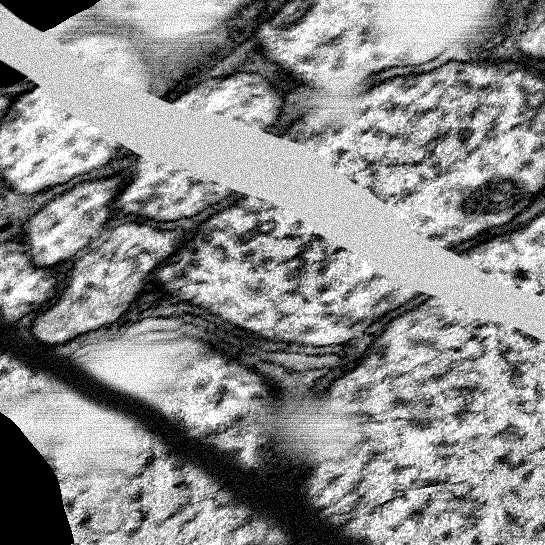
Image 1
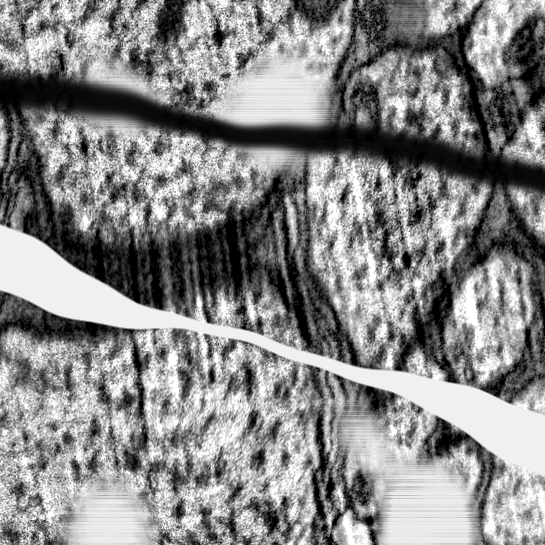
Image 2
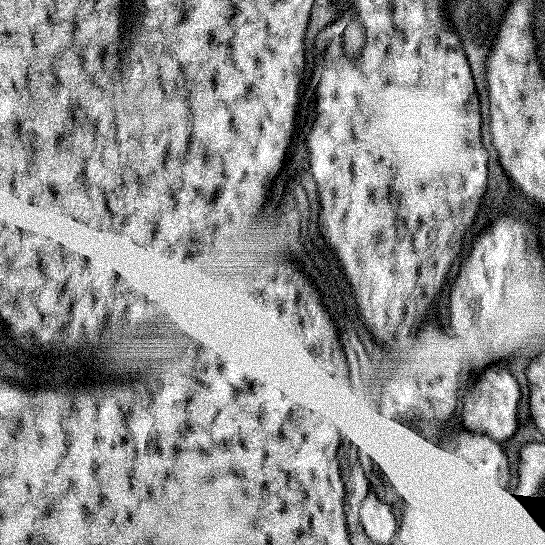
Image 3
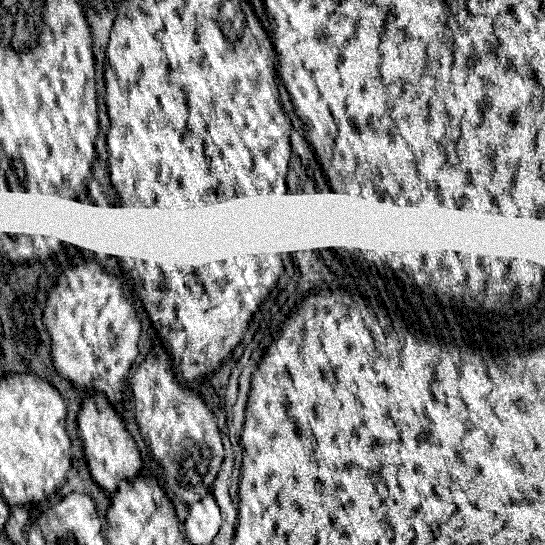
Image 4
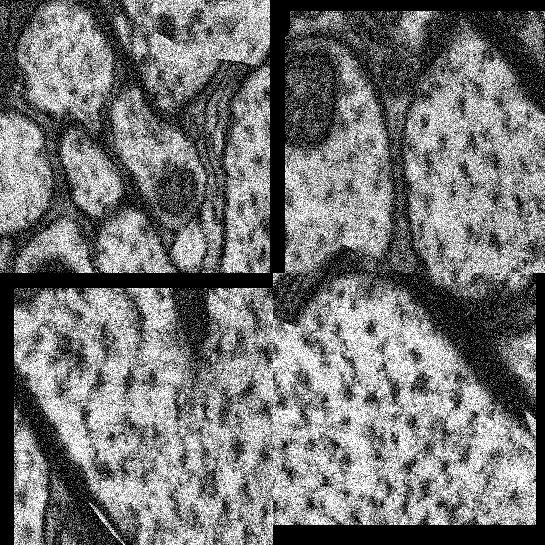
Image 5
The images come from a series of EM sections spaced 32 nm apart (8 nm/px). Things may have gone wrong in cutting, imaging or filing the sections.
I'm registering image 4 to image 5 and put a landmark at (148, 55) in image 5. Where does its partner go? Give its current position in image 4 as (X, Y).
(176, 325)

